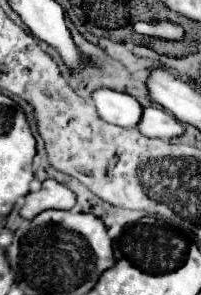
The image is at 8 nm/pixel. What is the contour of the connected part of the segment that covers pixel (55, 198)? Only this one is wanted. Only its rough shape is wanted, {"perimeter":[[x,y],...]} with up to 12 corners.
{"perimeter":[[46,180],[26,196],[20,216],[70,210],[76,196],[64,184]]}

